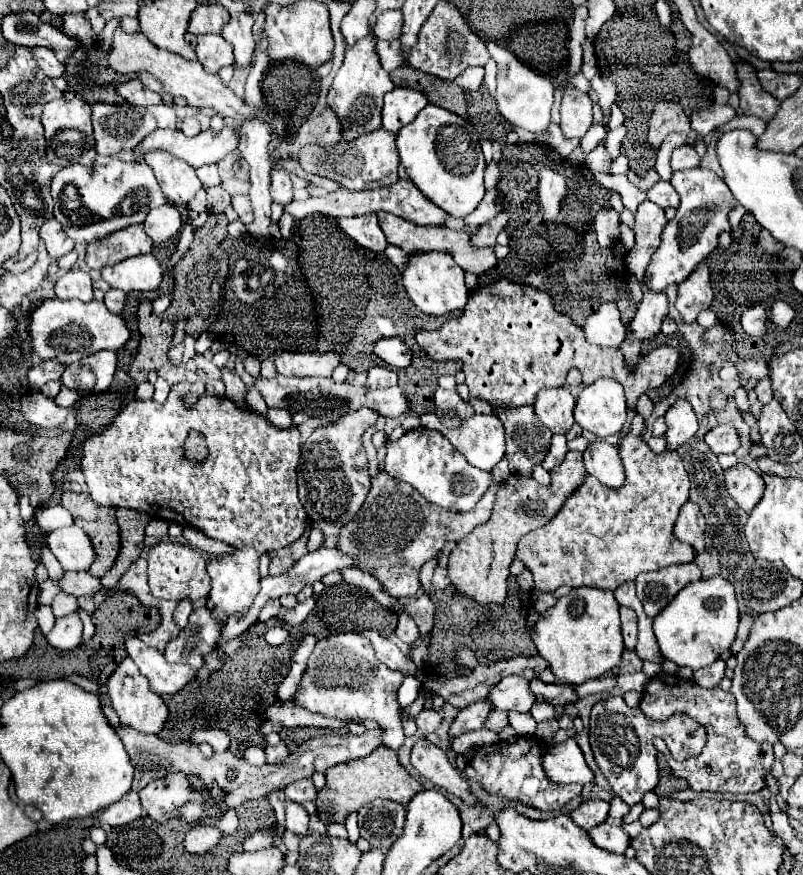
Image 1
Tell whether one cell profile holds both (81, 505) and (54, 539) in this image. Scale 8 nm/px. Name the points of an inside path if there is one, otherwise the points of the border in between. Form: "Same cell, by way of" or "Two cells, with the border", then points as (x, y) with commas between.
Two cells, with the border (74, 525), (81, 527), (87, 533), (97, 553), (97, 559), (91, 564), (88, 571)

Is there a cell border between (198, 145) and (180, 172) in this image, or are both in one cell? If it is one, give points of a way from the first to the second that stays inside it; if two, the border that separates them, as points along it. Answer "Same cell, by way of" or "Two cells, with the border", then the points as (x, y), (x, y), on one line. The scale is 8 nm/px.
Two cells, with the border (139, 158), (143, 152), (149, 150), (167, 150), (167, 152), (184, 160), (195, 169)

